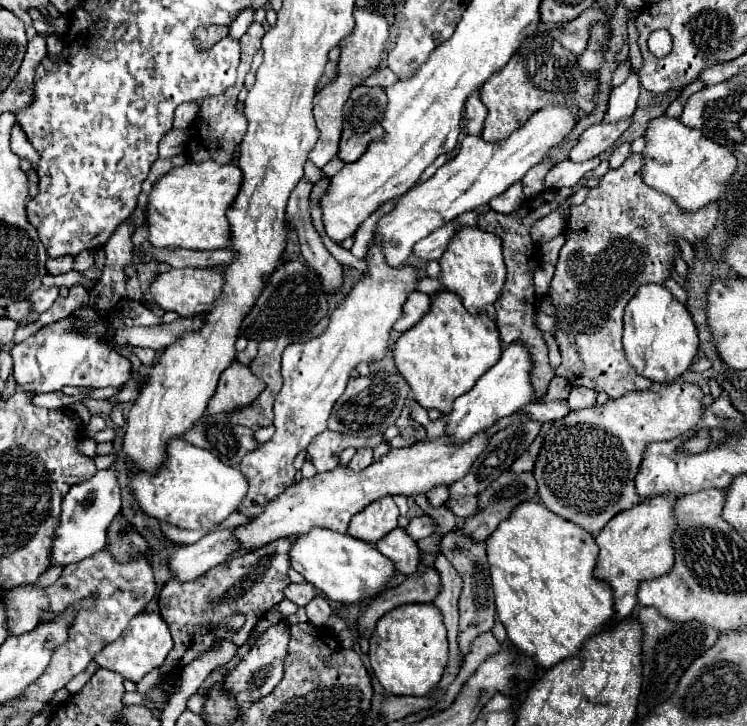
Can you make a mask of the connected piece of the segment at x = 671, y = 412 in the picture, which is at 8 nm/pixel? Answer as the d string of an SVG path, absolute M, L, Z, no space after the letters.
M682 380L656 390L626 394L592 408L572 410L562 420L556 420L538 454L534 474L540 500L546 508L590 534L600 532L620 510L628 510L640 502L632 478L640 466L644 446L694 430L702 416L702 390Z

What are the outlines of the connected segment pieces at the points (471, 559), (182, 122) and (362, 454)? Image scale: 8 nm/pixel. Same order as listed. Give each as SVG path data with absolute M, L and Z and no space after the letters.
M450 530L442 538L442 554L450 560L454 570L464 582L464 588L460 592L458 608L460 608L460 634L458 634L458 644L462 656L470 650L472 640L488 632L494 626L496 618L496 606L494 606L494 590L490 582L490 572L488 572L488 552L486 552L486 540L474 540L472 536L464 534L462 530Z
M184 104L184 106L178 106L176 108L176 118L174 118L174 128L176 130L184 130L184 128L190 128L190 124L194 122L196 118L196 104Z
M366 446L366 448L358 448L358 452L354 454L354 458L350 460L350 468L354 468L354 470L362 470L362 468L366 468L366 466L370 466L374 462L374 458L372 458L372 448L370 446Z

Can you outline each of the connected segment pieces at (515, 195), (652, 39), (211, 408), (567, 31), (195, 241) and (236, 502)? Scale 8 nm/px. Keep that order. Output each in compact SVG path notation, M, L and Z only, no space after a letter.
M516 182L516 186L510 186L504 194L500 194L500 198L492 198L490 208L500 214L512 214L516 208L520 208L522 202L524 202L522 182Z
M656 30L649 37L648 46L656 56L666 56L672 49L672 38L666 30Z
M234 360L232 366L222 372L218 390L212 396L212 402L208 404L208 414L232 410L232 406L244 406L252 402L262 388L266 388L266 384L260 382L248 366Z
M588 8L588 10L584 10L584 14L570 20L568 24L562 24L562 26L550 30L548 36L552 40L560 42L570 52L580 54L580 50L584 50L584 46L588 44L588 26L596 18L602 18L602 14L596 14L592 8Z
M188 162L184 166L172 168L166 176L158 178L150 196L148 196L148 240L156 248L188 248L188 250L218 250L230 246L230 224L226 218L228 206L234 204L242 186L242 170L236 164L218 164L218 162Z
M180 438L168 444L168 460L160 472L156 476L148 472L134 474L130 478L130 488L134 490L140 508L160 522L190 530L214 530L230 514L238 512L248 492L248 480L238 468L226 466L208 450L196 448Z

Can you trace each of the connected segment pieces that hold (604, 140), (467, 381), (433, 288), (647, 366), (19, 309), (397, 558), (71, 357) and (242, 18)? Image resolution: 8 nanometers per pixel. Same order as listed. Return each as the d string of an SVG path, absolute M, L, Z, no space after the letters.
M624 120L624 122L618 122L618 124L600 122L600 124L590 126L588 130L584 130L580 134L578 142L570 150L570 160L574 163L581 163L600 156L602 152L606 152L608 148L612 148L616 144L620 134L628 126L630 126L630 120Z
M438 292L432 296L432 308L430 312L422 318L422 322L418 322L412 330L404 332L398 342L394 344L394 360L396 360L396 368L400 372L400 376L408 382L408 386L412 388L412 398L426 410L438 410L440 414L450 414L452 412L452 404L458 396L470 392L476 384L476 380L488 370L492 368L498 358L502 356L502 342L500 342L500 334L496 328L496 322L490 320L486 314L478 314L472 316L464 304L460 302L460 296L452 294L452 292Z
M423 277L418 280L416 290L427 294L432 294L442 290L442 287L436 278Z
M644 284L624 310L624 352L634 370L656 382L670 384L678 380L698 354L698 332L690 312L682 306L668 288L660 284Z
M32 300L16 302L16 304L12 304L10 308L6 308L6 310L8 310L8 318L12 318L12 320L22 320L22 318L28 316L30 308L32 308Z
M394 528L376 544L376 548L396 562L396 570L400 574L414 574L420 564L418 542L404 528Z
M66 316L60 322L42 326L34 336L16 344L10 352L14 358L14 378L16 384L28 392L52 392L64 386L124 386L130 380L132 364L126 356L120 356L106 340L108 318L94 322L80 320L76 316Z
M246 8L244 12L240 12L240 16L230 24L228 36L234 38L234 40L240 40L246 34L246 30L250 28L250 24L252 24L252 14L254 14L252 8Z

